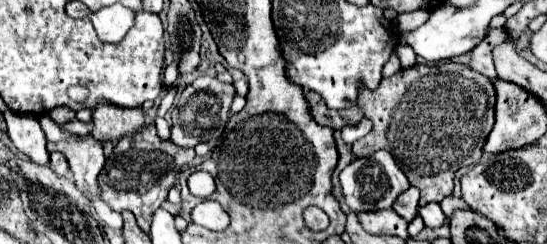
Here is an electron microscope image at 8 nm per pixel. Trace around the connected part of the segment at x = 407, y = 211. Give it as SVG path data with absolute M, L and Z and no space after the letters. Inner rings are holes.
M416 187L406 189L406 193L402 193L398 197L398 201L392 205L392 209L396 213L400 213L400 217L404 217L406 221L412 221L418 211L418 189Z

